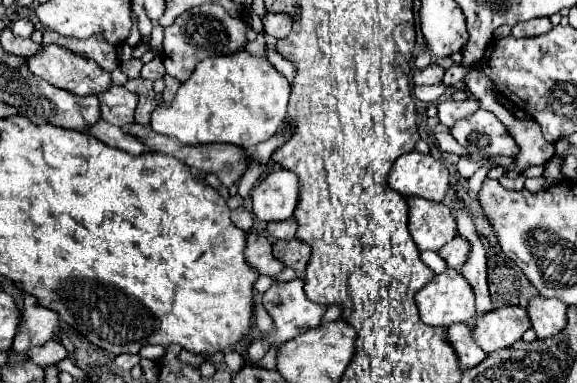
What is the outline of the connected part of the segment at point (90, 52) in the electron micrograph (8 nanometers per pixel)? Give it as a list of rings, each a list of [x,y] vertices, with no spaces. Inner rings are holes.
[[[51,29],[43,31],[43,45],[59,45],[65,47],[69,51],[73,51],[75,55],[83,55],[95,63],[99,63],[99,67],[103,67],[105,71],[113,71],[119,65],[119,57],[117,57],[117,47],[107,43],[105,39],[101,39],[103,35],[91,35],[89,39],[73,39],[73,37],[63,37]]]

